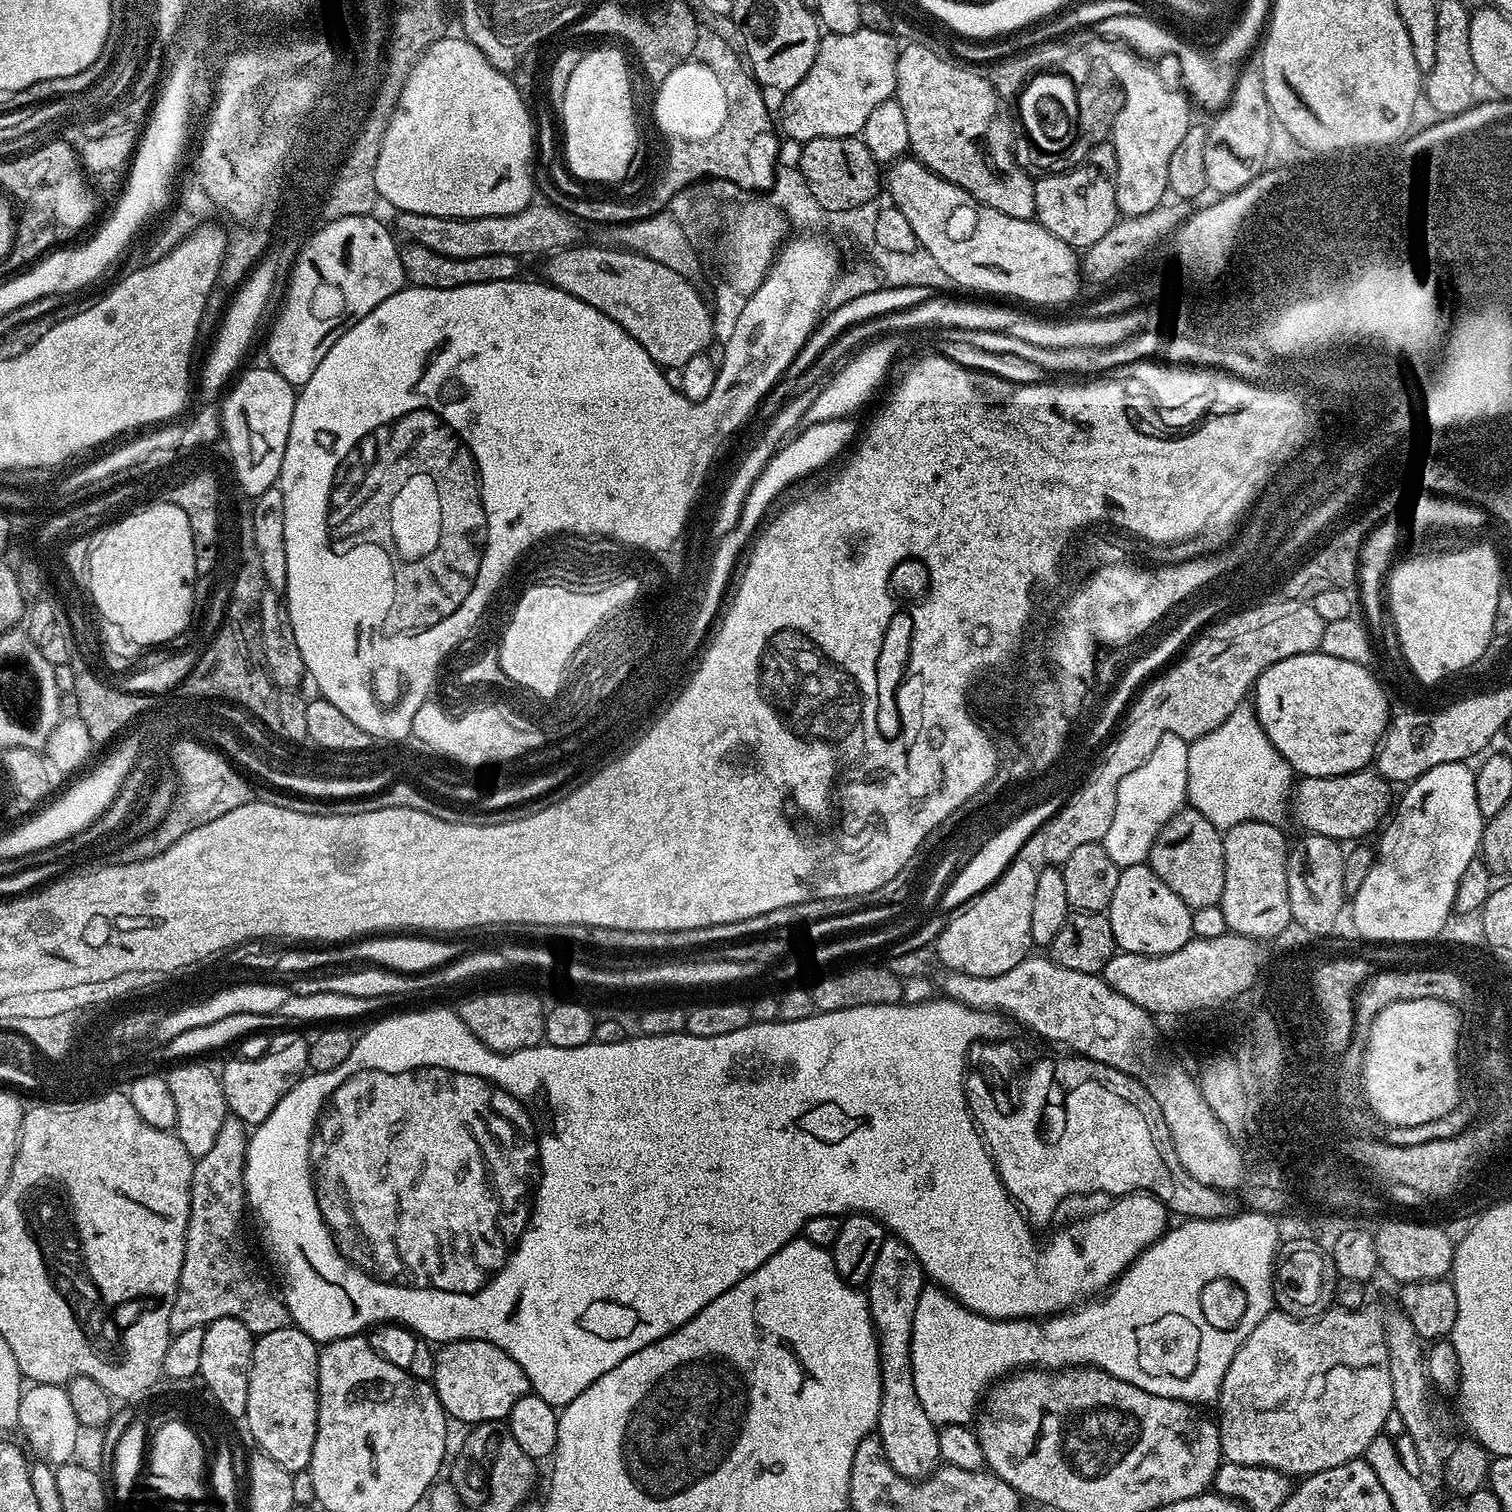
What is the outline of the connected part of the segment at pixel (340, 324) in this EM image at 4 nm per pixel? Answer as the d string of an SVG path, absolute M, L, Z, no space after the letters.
M372 214L346 216L322 223L299 249L284 305L268 336L267 363L286 382L294 386L310 382L310 374L318 370L318 362L330 354L330 346L344 331L405 287L401 245L396 244L393 229L375 218Z

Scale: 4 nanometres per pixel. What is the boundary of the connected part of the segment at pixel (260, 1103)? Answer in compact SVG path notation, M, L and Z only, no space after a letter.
M292 1040L265 1056L256 1056L253 1060L232 1060L219 1073L220 1084L224 1087L224 1097L229 1113L244 1121L245 1125L255 1126L272 1113L274 1106L309 1071L309 1041Z

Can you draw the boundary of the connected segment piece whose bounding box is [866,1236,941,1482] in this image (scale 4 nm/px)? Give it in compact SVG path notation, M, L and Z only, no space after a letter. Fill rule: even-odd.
M885 1237L866 1285L868 1305L879 1342L883 1390L876 1434L895 1472L917 1482L931 1476L941 1461L938 1450L939 1429L918 1402L911 1364L914 1314L917 1313L918 1298L925 1286L923 1268L913 1251L900 1239Z

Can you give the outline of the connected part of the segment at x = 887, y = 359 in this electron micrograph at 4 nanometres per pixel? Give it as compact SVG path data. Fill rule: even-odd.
M904 332L885 333L878 337L866 348L857 352L831 377L831 380L814 398L810 408L804 412L802 420L797 424L795 431L802 433L811 426L822 422L847 419L852 413L858 411L876 392L897 355L906 356L913 352L914 344L910 336Z

